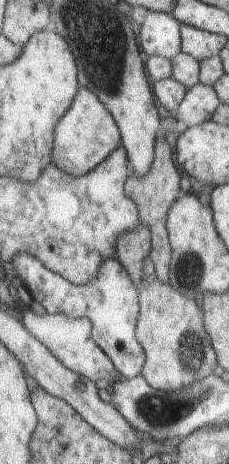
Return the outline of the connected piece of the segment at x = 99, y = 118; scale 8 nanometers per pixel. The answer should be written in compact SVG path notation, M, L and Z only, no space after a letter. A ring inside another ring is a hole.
M86 87L82 88L73 109L60 122L56 139L54 163L75 176L85 176L97 170L118 148L123 146L125 141L116 116L98 94Z

